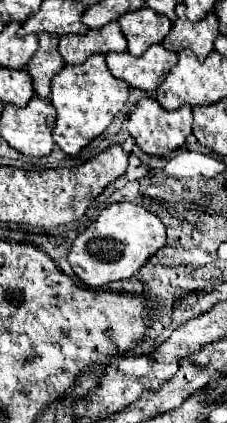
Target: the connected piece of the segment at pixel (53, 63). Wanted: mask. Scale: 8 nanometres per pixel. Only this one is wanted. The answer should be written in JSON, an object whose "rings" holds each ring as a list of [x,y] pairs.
{"rings":[[[40,34],[40,48],[30,58],[26,70],[32,76],[34,92],[40,98],[48,98],[50,94],[50,80],[64,68],[64,60],[58,54],[58,36],[56,34]]]}

